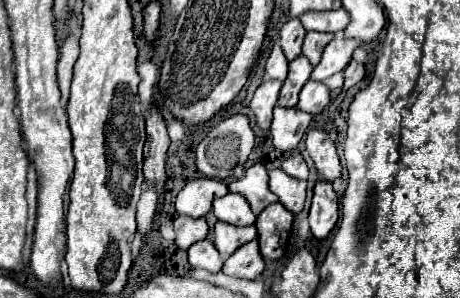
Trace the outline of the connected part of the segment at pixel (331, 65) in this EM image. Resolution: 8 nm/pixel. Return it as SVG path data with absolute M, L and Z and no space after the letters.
M336 36L334 40L330 40L328 46L326 46L326 50L324 50L324 54L322 54L320 64L312 70L312 76L310 78L324 82L332 74L342 72L348 66L350 58L352 58L352 50L358 44L360 44L358 40L348 40L344 36Z

